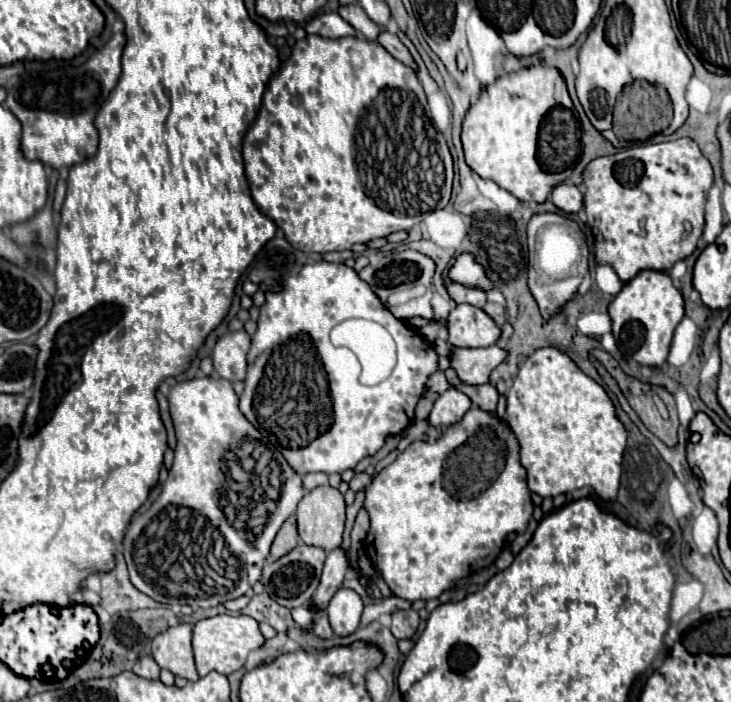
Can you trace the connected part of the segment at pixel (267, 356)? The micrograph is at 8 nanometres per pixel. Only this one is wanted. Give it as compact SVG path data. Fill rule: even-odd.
M323 260L305 264L295 276L283 282L281 292L267 292L265 296L267 300L261 306L257 332L251 338L251 350L247 354L247 378L245 390L239 398L239 410L257 430L269 432L277 438L283 458L297 474L343 474L345 470L353 470L363 458L375 456L389 436L397 436L409 428L415 418L415 404L425 392L425 382L439 370L439 354L431 344L423 342L415 330L397 320L353 268ZM349 316L377 320L393 332L393 340L397 344L397 366L389 380L383 380L373 388L365 388L357 376L353 376L353 368L345 368L345 364L341 364L341 352L329 344L329 332L333 326ZM331 430L333 438L321 438Z

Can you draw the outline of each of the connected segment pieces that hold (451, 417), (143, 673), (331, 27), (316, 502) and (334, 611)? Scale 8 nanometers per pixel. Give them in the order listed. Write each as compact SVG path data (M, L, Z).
M451 388L447 392L443 392L437 402L433 404L433 410L429 414L429 426L435 426L435 428L441 428L441 426L453 426L457 424L467 412L471 410L471 400Z
M145 656L145 660L137 660L137 664L133 666L133 672L147 680L159 680L159 668L151 656Z
M337 12L331 14L319 14L305 26L307 34L317 34L323 38L345 38L345 36L357 36L355 28L347 24Z
M319 486L303 496L297 508L297 528L303 544L331 552L343 542L345 502L339 490Z
M341 588L333 596L333 600L329 602L329 608L327 608L327 616L329 616L329 624L331 624L333 632L341 638L353 634L359 626L361 612L363 612L363 602L361 602L359 594L349 588Z

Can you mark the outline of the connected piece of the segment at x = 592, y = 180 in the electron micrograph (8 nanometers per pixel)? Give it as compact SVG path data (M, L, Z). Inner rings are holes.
M679 138L661 144L633 144L613 156L595 158L583 172L583 184L587 226L595 236L595 260L611 266L627 284L641 270L667 272L675 262L693 254L703 234L703 206L713 186L713 170L691 138Z

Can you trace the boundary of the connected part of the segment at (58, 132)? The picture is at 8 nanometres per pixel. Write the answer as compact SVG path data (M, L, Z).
M123 32L113 34L113 38L97 50L85 64L71 66L69 62L25 62L25 74L15 76L7 84L7 100L5 106L17 116L17 120L23 124L23 136L21 136L21 150L27 160L39 160L53 170L59 168L71 168L79 162L85 162L87 158L97 152L97 128L93 124L95 114L99 110L99 102L105 102L109 92L115 88L119 76L121 76L121 54L127 44L127 38Z

